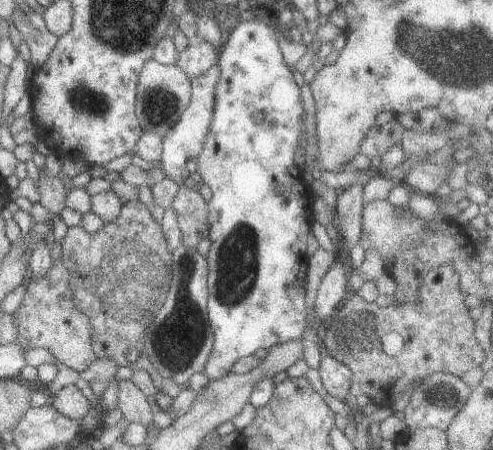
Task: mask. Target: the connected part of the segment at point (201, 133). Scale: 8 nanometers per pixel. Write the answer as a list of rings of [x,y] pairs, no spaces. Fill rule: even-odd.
[[[214,64],[207,72],[189,80],[189,102],[186,104],[186,108],[182,110],[180,117],[176,120],[171,130],[168,130],[161,138],[161,154],[158,168],[164,173],[164,176],[174,180],[178,186],[189,184],[190,174],[196,171],[197,156],[200,155],[212,117],[214,88],[217,84],[218,76],[219,69]]]

